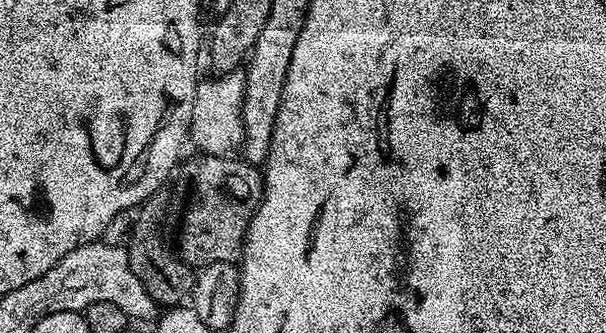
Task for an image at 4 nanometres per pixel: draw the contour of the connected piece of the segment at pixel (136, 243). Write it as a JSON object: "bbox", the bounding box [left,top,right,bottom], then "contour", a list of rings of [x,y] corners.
{"bbox":[126,194,196,309],"contour":[[[160,194],[147,197],[143,201],[144,213],[137,215],[132,221],[132,230],[128,233],[126,247],[130,270],[146,286],[146,290],[158,306],[165,309],[183,305],[192,295],[192,287],[196,281],[196,272],[191,264],[185,264],[179,256],[164,249],[164,236],[160,233],[160,223],[164,220],[164,200]]]}

